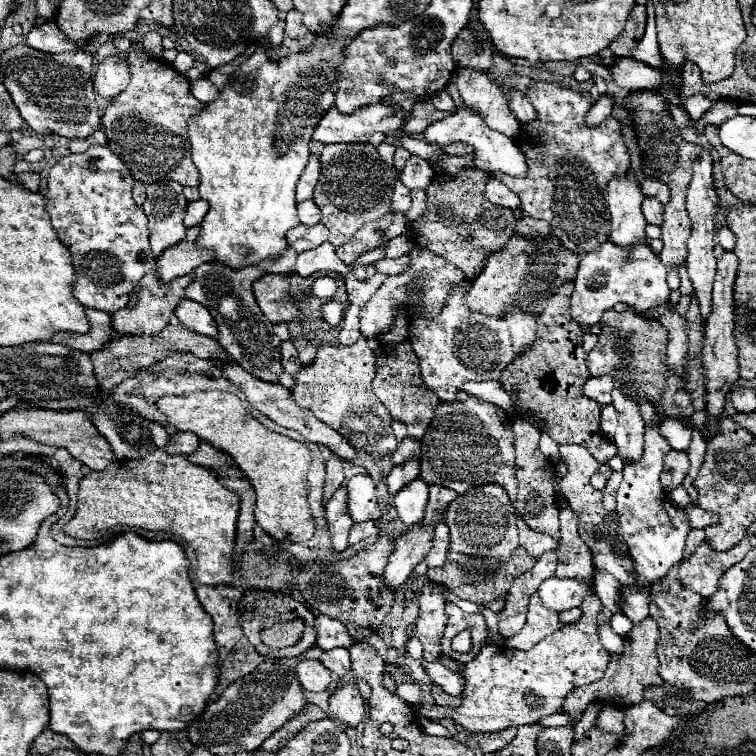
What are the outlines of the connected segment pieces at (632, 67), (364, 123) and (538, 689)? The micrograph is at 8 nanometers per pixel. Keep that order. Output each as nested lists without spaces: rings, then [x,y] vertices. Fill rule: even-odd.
[[[622,57],[612,65],[612,77],[626,91],[656,91],[670,105],[682,107],[682,101],[680,101],[680,95],[676,93],[676,89],[672,89],[664,81],[662,73],[658,69],[652,69],[650,65],[644,65],[630,57]]]
[[[368,105],[360,107],[352,115],[344,115],[338,109],[330,109],[320,125],[314,129],[312,139],[320,143],[368,143],[376,131],[394,133],[404,127],[406,113],[398,105]]]
[[[590,591],[582,603],[584,615],[576,623],[564,625],[560,631],[546,635],[532,649],[514,651],[514,649],[506,649],[506,647],[484,645],[480,649],[480,653],[476,655],[476,659],[472,659],[470,663],[464,665],[462,675],[466,679],[466,685],[464,685],[464,693],[462,693],[462,701],[464,701],[462,707],[450,709],[448,715],[470,733],[492,733],[492,731],[502,731],[508,727],[534,725],[538,719],[552,715],[552,713],[558,713],[562,709],[564,697],[572,689],[576,689],[580,685],[588,685],[592,681],[598,681],[606,671],[610,655],[602,647],[598,633],[596,633],[600,609],[602,609],[602,603],[600,603],[598,595],[594,591]]]

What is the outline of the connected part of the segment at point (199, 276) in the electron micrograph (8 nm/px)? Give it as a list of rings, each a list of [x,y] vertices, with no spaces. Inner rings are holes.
[[[288,247],[280,257],[276,257],[276,261],[262,261],[260,265],[244,269],[228,269],[218,261],[204,263],[192,273],[194,281],[186,287],[186,297],[196,303],[202,303],[210,311],[210,315],[214,315],[218,323],[218,343],[242,369],[246,369],[262,381],[278,381],[278,373],[284,367],[280,361],[280,339],[274,335],[272,323],[266,319],[258,303],[254,301],[252,281],[270,273],[270,269],[282,269],[284,275],[292,275],[296,257],[296,251]]]

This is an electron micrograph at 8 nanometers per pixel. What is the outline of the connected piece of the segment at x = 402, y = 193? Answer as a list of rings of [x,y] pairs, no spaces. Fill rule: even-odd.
[[[396,181],[396,189],[394,189],[394,195],[392,195],[392,209],[396,209],[396,211],[400,211],[400,213],[406,215],[406,211],[408,211],[410,205],[410,191],[400,181]]]

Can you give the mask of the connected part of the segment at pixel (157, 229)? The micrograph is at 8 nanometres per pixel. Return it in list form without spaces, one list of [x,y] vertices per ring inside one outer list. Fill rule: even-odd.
[[[158,181],[148,185],[146,201],[142,205],[144,215],[148,217],[150,245],[154,257],[160,257],[164,249],[184,241],[186,227],[182,223],[184,209],[188,205],[182,185],[174,181]]]

